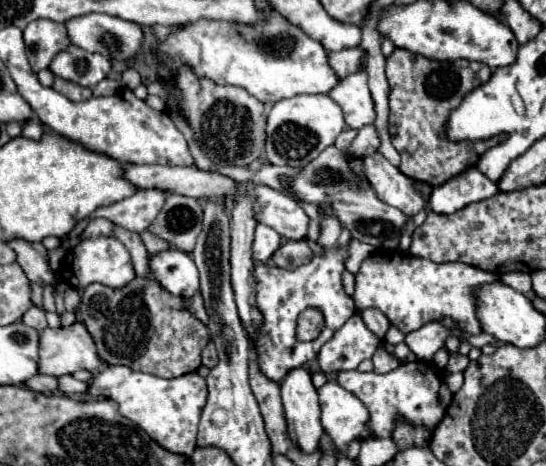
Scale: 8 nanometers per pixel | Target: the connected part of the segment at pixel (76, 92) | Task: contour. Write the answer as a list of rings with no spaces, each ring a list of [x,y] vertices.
[[[59,76],[55,78],[53,88],[55,88],[57,92],[61,92],[63,96],[67,96],[69,100],[73,100],[73,102],[91,98],[91,90],[89,90],[89,88],[83,88],[83,86],[79,86],[79,84],[75,84],[75,82],[71,82],[71,80],[65,80],[65,78],[59,78]]]

